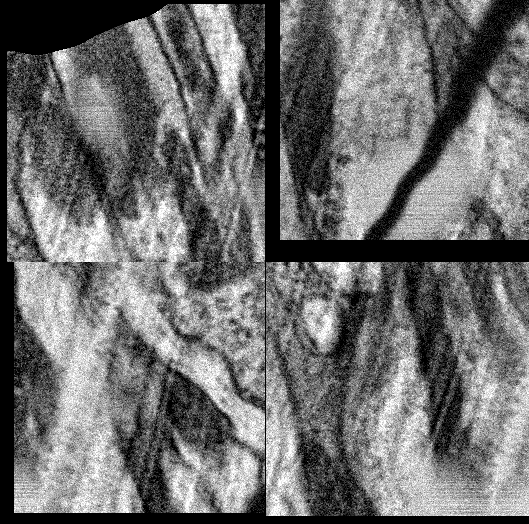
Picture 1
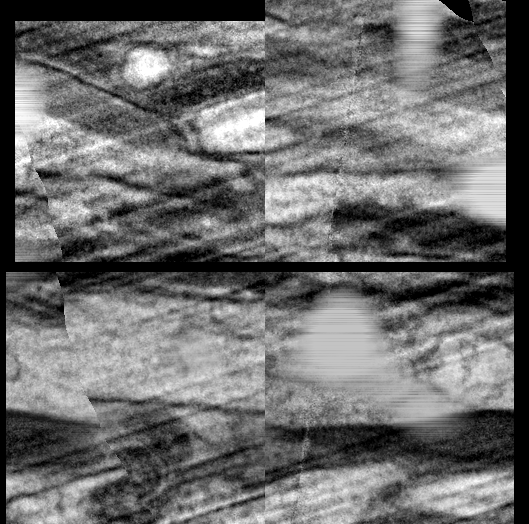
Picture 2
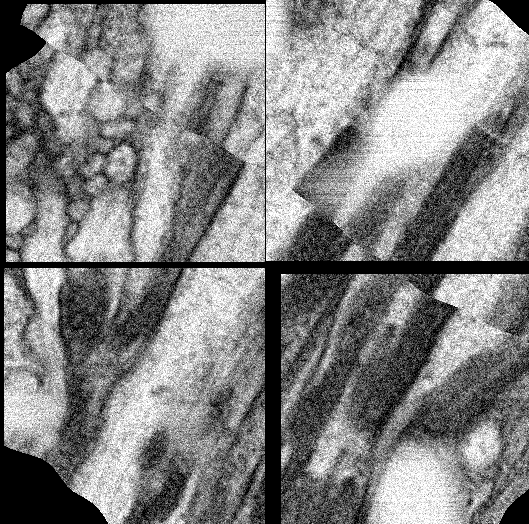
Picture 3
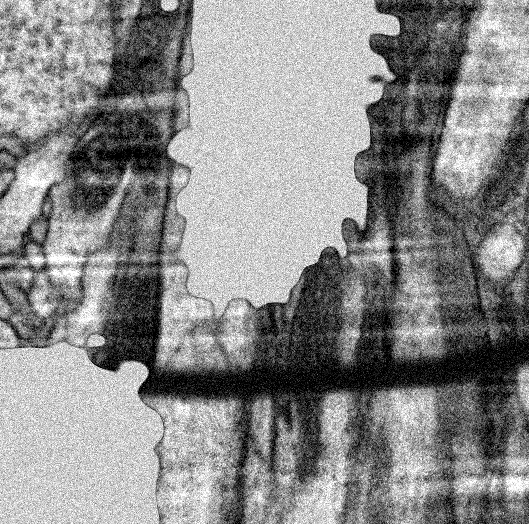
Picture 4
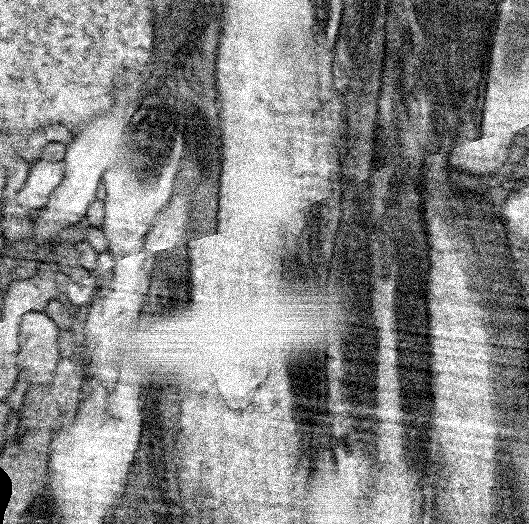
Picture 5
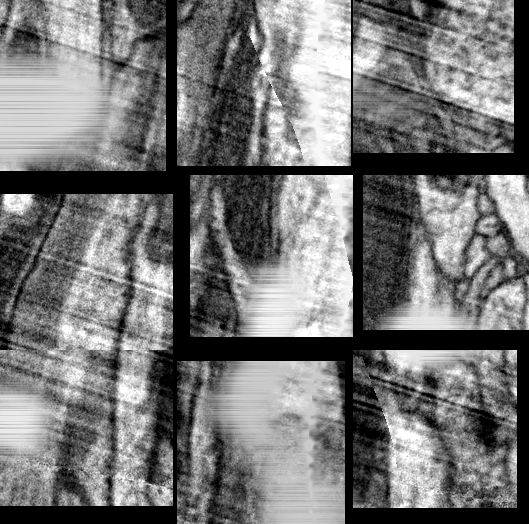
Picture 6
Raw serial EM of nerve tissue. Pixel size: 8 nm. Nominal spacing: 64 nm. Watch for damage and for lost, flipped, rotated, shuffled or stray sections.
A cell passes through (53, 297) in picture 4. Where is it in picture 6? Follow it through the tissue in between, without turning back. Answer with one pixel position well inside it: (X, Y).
(477, 254)

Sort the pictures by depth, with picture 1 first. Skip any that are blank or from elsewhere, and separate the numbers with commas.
1, 3, 5, 4, 2, 6

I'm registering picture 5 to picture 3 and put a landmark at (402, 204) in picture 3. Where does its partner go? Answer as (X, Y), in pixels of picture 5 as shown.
(381, 386)

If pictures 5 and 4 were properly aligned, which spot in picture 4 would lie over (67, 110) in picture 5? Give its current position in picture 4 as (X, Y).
(22, 120)

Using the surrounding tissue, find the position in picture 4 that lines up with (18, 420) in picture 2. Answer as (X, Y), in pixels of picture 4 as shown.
(152, 316)

